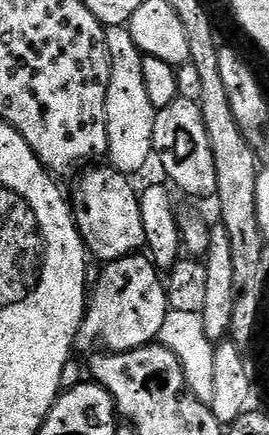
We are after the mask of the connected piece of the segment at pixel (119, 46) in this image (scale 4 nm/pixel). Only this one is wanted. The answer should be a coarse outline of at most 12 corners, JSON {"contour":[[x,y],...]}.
{"contour":[[128,27],[105,28],[107,157],[135,176],[157,111]]}

